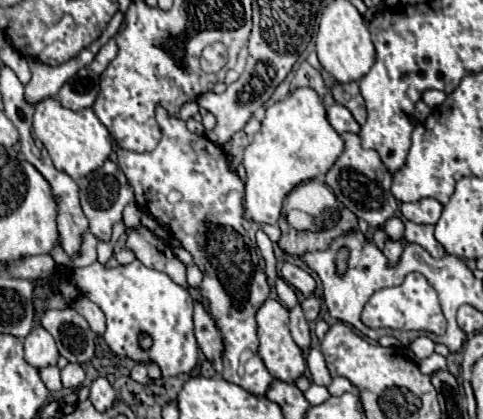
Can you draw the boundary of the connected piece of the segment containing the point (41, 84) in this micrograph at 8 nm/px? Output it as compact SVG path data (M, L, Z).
M26 58L32 72L32 82L26 86L26 98L30 98L34 104L48 96L58 96L58 90L62 84L72 78L84 64L80 58L72 58L70 62L64 62L60 66L48 66L40 60Z

